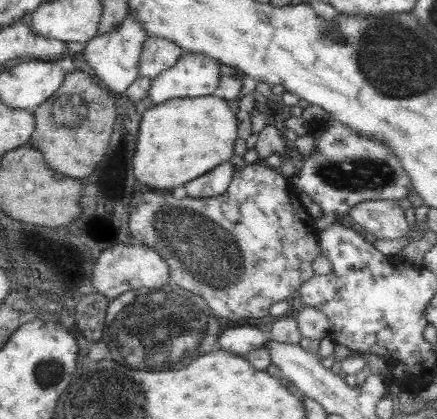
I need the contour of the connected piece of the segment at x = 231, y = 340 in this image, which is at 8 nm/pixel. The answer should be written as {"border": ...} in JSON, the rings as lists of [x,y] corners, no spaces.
{"border":[[[246,324],[240,328],[227,328],[221,335],[220,350],[244,357],[252,350],[266,347],[266,336],[258,328]]]}

